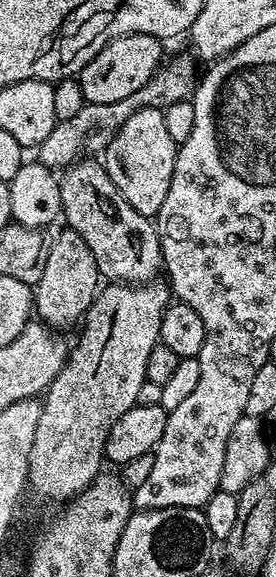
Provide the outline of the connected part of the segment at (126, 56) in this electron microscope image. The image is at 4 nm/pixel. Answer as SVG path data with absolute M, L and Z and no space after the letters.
M125 35L110 41L85 67L77 74L77 80L83 92L84 102L117 103L117 99L126 99L133 91L141 91L149 83L149 79L159 68L163 57L164 42L153 35Z

